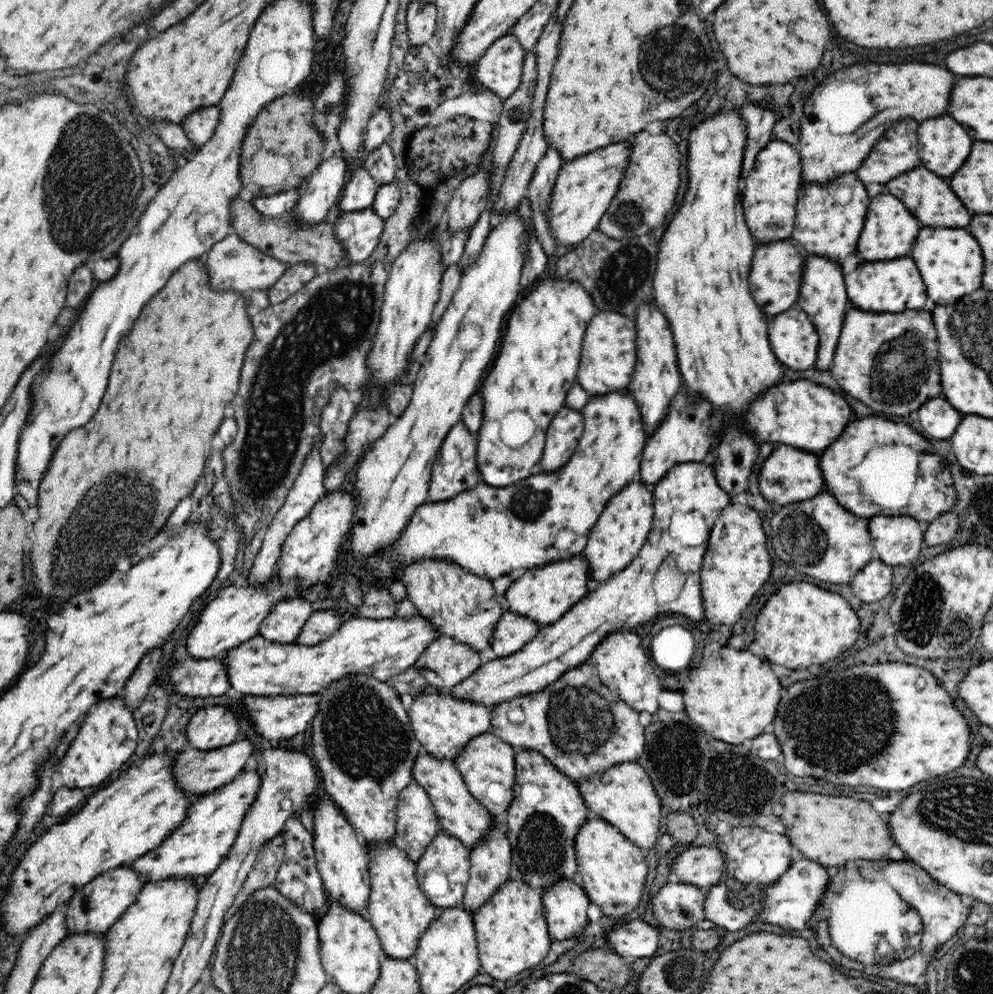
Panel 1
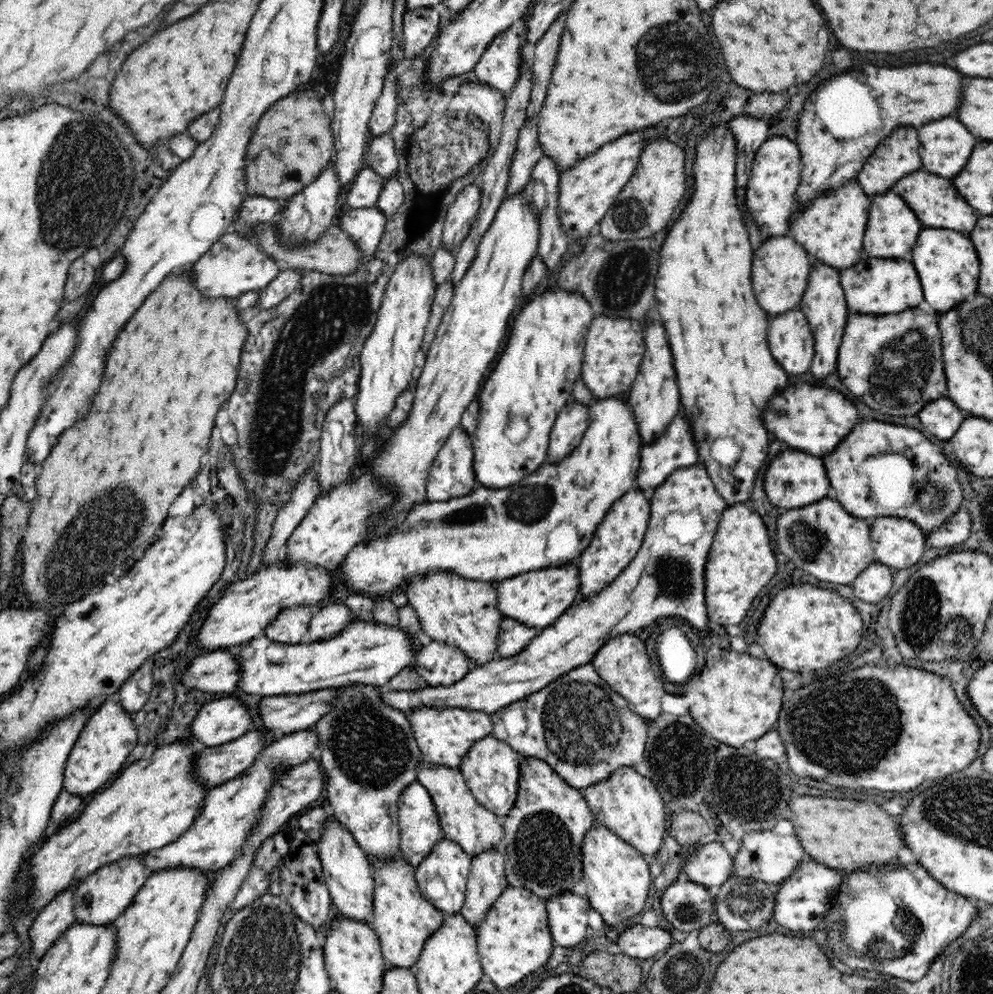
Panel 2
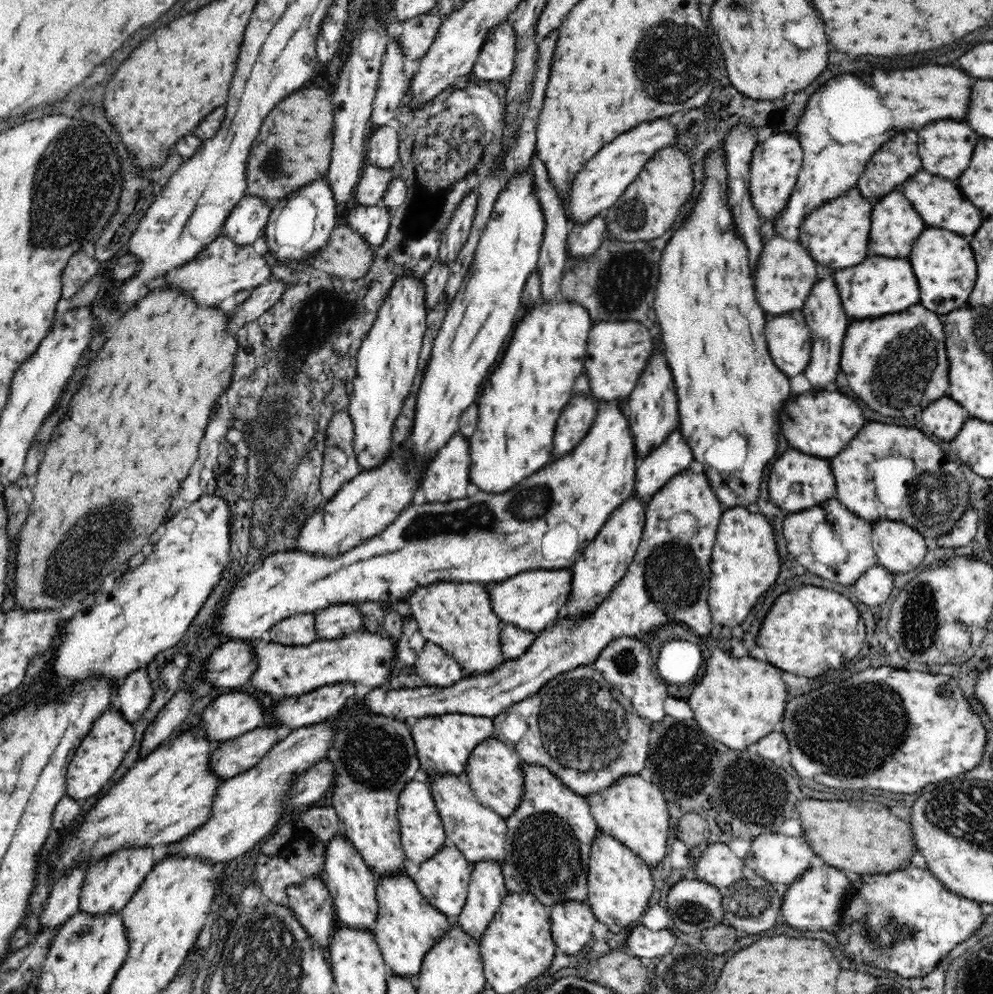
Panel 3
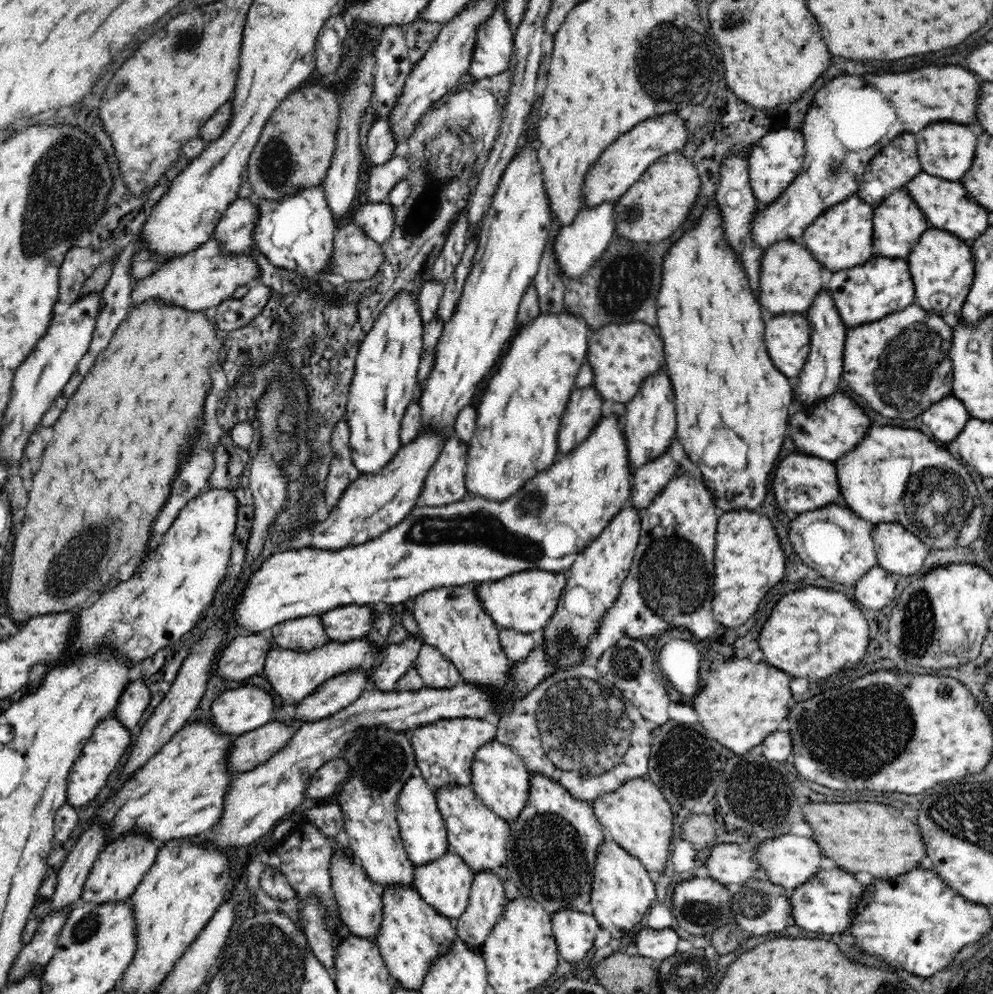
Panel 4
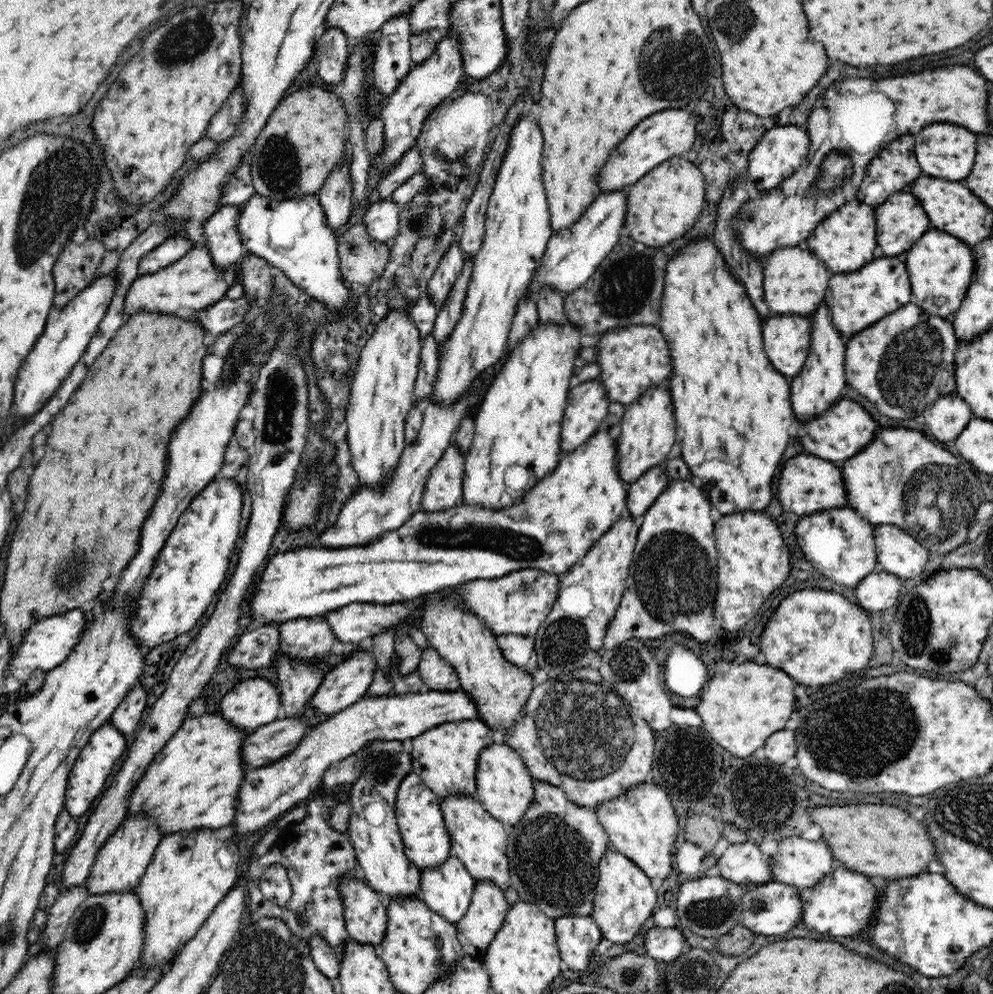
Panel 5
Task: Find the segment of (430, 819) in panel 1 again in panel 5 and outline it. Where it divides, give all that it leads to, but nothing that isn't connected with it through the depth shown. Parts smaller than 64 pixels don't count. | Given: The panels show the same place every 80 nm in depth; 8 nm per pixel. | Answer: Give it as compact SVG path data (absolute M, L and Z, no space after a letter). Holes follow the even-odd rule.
M414 772L408 773L399 784L395 813L404 843L405 853L410 862L419 869L436 868L450 857L450 834L445 826L440 798L424 784Z

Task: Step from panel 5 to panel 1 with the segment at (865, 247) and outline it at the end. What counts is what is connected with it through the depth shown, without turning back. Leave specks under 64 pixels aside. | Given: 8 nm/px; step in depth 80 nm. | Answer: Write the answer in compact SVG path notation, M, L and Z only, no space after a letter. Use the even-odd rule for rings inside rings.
M855 172L842 174L836 180L818 184L806 182L799 192L791 238L798 240L809 254L823 256L842 265L856 252L856 244L868 212L868 191Z

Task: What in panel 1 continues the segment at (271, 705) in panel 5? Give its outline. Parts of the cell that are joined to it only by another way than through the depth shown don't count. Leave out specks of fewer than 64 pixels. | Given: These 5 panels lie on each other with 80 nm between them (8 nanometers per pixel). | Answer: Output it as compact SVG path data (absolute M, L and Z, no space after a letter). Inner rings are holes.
M209 704L201 708L186 726L188 744L200 750L212 750L232 744L240 734L237 709Z

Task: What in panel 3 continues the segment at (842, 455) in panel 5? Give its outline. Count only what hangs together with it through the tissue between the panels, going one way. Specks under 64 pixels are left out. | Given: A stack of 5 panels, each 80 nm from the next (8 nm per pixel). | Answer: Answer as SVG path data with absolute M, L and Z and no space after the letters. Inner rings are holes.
M808 390L802 394L791 393L788 402L784 402L784 410L780 414L782 432L786 440L804 454L834 458L840 454L848 442L862 430L864 416L858 404L840 392L814 392Z

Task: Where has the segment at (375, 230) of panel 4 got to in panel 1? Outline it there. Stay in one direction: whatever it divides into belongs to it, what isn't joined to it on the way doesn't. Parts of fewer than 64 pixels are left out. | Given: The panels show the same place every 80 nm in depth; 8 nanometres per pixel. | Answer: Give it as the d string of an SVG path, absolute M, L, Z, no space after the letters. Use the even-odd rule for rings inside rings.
M372 207L340 214L332 228L346 251L343 266L358 264L374 252L383 233L384 222Z

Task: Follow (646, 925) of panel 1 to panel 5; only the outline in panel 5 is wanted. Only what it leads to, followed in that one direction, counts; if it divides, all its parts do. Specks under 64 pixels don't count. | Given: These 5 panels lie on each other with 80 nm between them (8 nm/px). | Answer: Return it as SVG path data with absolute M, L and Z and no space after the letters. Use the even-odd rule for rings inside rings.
M652 927L647 930L644 937L646 955L650 955L657 962L670 963L676 960L683 952L686 938L681 928Z

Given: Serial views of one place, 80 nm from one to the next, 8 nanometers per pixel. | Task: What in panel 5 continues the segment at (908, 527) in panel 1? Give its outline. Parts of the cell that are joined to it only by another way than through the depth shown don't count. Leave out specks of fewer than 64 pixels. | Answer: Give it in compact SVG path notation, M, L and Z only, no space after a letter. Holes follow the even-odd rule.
M890 524L875 527L875 546L879 569L902 579L919 576L929 559L926 547Z

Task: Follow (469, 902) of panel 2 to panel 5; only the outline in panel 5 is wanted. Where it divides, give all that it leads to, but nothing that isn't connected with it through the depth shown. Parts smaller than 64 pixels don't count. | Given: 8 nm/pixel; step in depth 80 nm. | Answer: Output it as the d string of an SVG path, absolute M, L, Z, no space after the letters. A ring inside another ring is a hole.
M476 882L466 914L454 925L465 954L482 961L510 905L493 882Z

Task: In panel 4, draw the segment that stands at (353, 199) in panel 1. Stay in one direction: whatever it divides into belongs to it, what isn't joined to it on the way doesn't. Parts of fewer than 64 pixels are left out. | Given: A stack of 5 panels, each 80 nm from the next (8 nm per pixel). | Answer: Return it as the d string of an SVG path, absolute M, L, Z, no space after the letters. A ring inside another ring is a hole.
M394 155L388 162L373 166L366 178L369 186L366 191L368 203L387 202L390 190L404 179L408 172L410 172L410 161L406 156Z

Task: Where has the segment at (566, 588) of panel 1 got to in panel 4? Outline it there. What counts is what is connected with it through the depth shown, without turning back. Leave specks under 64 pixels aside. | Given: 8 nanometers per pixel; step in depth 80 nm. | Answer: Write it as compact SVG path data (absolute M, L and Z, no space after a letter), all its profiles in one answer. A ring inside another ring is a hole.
M526 570L502 580L473 584L482 609L490 615L496 628L510 628L524 634L539 635L556 614L559 598L567 580L566 573L554 574L544 570Z

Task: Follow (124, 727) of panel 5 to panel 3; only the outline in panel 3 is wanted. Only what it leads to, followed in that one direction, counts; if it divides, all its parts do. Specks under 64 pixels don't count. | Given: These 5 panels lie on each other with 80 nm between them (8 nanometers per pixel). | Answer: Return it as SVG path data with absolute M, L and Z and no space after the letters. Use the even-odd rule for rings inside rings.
M145 667L132 671L119 684L119 712L128 722L136 722L148 708L153 696L152 680Z

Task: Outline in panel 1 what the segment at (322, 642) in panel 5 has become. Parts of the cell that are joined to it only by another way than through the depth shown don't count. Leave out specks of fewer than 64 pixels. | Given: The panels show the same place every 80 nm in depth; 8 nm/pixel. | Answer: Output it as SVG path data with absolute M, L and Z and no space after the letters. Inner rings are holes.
M284 598L262 622L258 634L273 643L292 644L312 614L311 602L306 599Z

